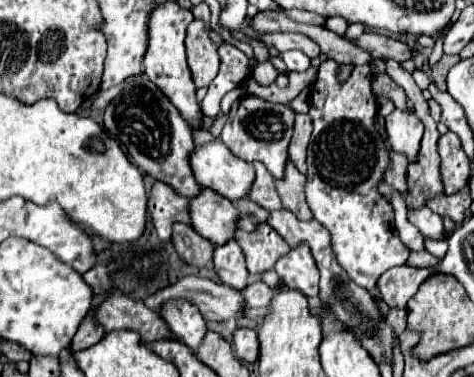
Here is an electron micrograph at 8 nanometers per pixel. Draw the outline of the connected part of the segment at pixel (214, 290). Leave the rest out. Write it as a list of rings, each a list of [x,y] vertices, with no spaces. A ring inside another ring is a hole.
[[[186,276],[180,282],[160,290],[158,294],[146,298],[146,306],[152,310],[160,310],[158,306],[170,298],[186,298],[196,304],[206,320],[226,322],[230,318],[242,318],[246,310],[246,300],[238,290],[232,290],[226,284],[216,284],[208,278]]]

